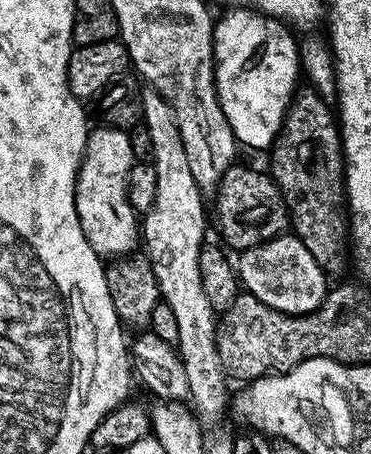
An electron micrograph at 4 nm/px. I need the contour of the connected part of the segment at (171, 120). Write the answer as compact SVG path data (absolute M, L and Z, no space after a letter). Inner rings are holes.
M151 87L145 90L139 94L144 109L142 125L148 130L150 143L154 143L150 163L154 171L158 171L158 195L154 207L142 217L142 245L148 248L146 255L154 267L163 304L168 305L178 319L178 352L182 367L186 367L186 383L190 383L190 408L201 426L208 430L222 424L224 412L229 412L230 381L216 346L218 317L206 299L199 275L199 255L206 245L205 198L198 183L194 183L190 162L186 159L186 147L182 147L182 135L176 126L174 111L168 106L168 98Z

